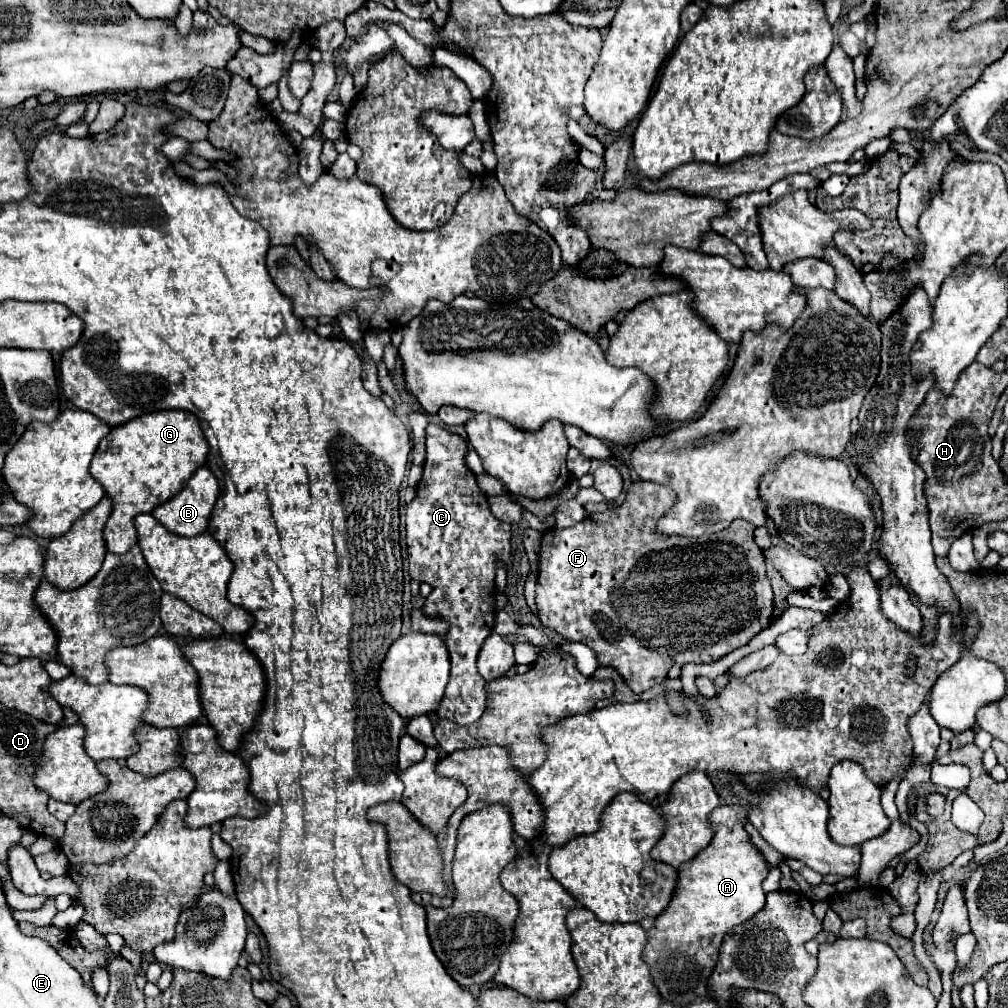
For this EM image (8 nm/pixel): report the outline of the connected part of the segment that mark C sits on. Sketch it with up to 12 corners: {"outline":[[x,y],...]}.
{"outline":[[427,427],[405,509],[423,611],[449,621],[437,715],[485,711],[477,653],[495,623],[495,559],[511,525],[465,465],[467,441]]}

